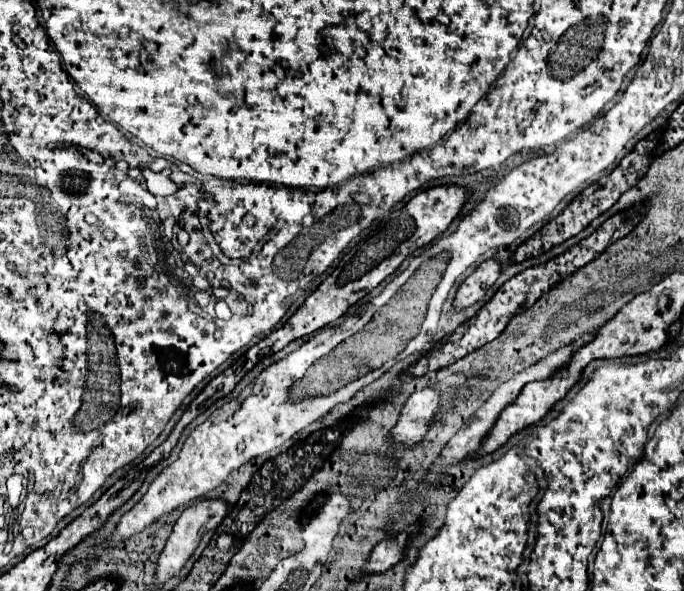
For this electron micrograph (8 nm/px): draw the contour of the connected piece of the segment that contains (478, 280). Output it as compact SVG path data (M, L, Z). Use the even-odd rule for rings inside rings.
M484 261L460 285L460 289L458 289L456 297L454 297L456 311L466 309L466 307L478 303L486 295L486 291L494 285L494 281L498 279L498 275L500 275L500 263L498 261Z

